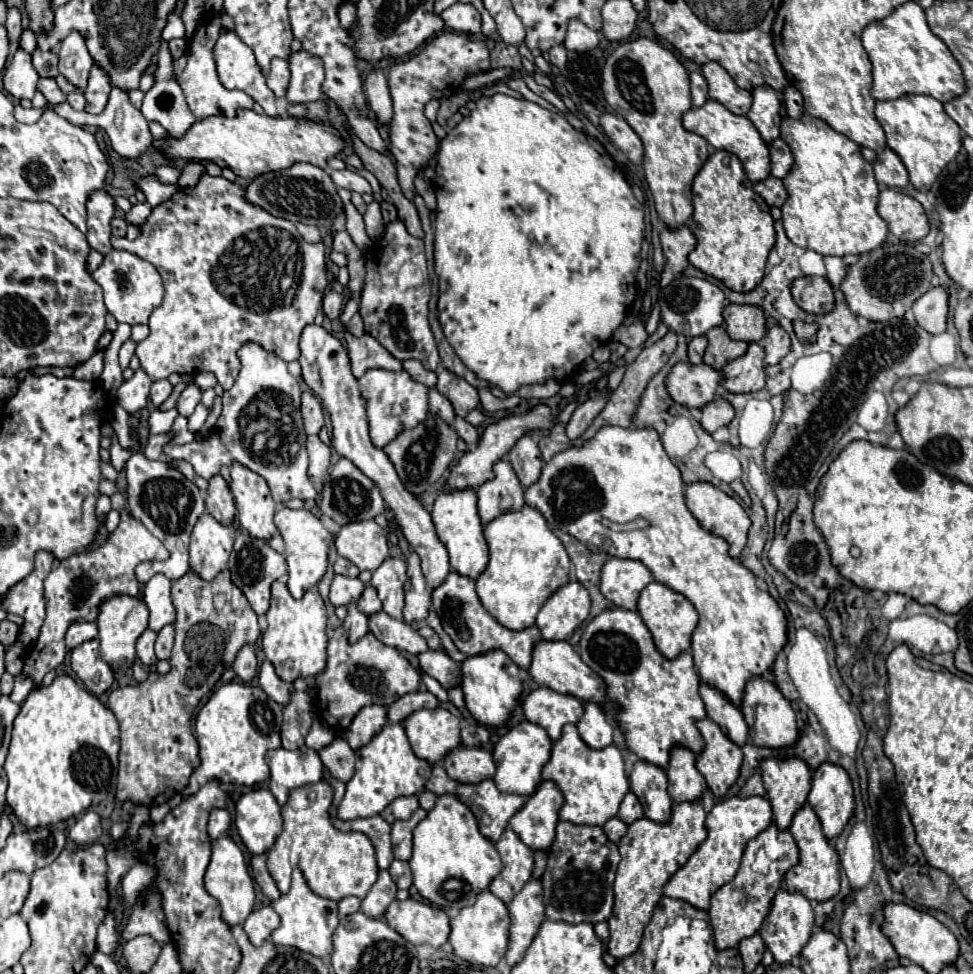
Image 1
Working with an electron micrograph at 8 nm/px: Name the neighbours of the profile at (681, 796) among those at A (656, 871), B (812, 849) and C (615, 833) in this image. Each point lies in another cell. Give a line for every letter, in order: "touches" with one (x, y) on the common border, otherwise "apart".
A: touches (687, 801)
B: apart
C: apart

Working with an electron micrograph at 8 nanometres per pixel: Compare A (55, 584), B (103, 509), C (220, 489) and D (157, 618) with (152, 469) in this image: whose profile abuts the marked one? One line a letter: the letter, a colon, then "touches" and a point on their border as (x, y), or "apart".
A: touches (152, 534)
B: apart
C: touches (205, 502)
D: touches (162, 574)

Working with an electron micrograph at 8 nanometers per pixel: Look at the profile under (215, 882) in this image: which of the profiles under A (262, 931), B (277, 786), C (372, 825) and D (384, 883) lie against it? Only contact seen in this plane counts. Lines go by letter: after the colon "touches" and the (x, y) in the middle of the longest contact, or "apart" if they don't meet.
A: touches (247, 916)
B: apart
C: apart
D: apart

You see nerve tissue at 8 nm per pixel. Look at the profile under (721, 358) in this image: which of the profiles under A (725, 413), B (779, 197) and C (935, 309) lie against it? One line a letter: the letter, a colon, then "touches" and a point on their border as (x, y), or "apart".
A: apart
B: apart
C: apart

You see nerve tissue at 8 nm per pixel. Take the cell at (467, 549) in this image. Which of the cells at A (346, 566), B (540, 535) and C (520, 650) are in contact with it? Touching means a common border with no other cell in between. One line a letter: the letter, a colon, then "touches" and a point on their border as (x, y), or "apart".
A: apart
B: touches (488, 552)
C: touches (463, 575)

